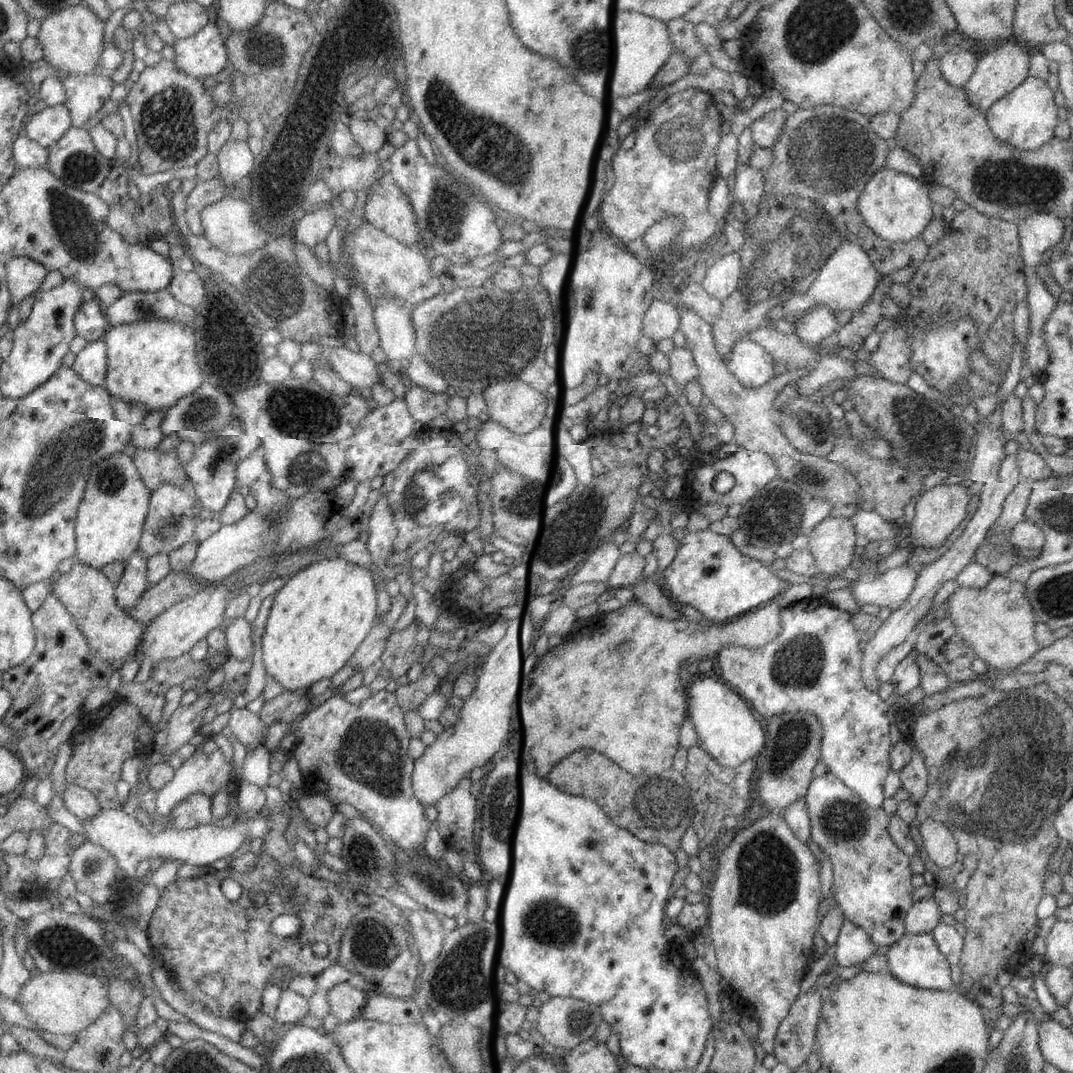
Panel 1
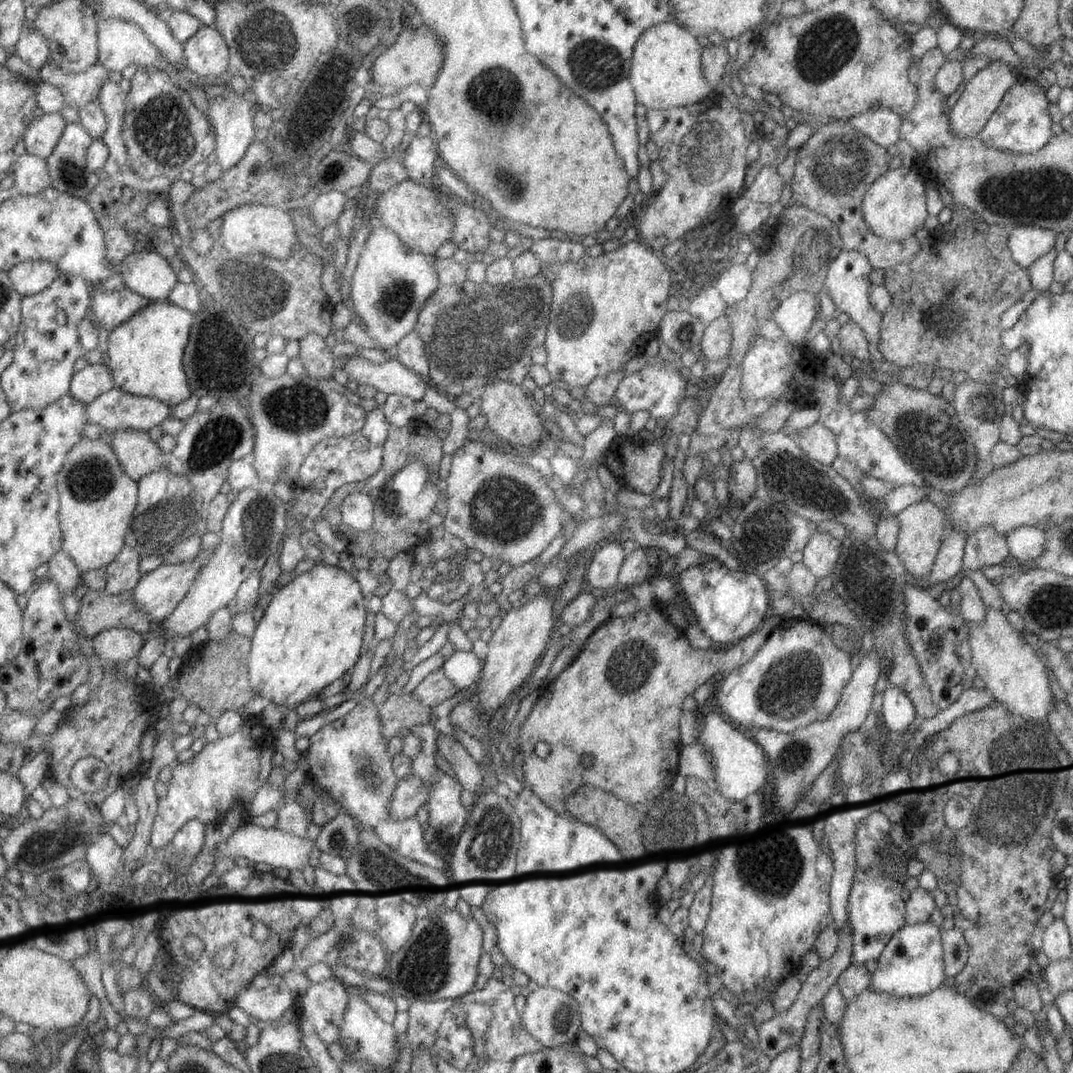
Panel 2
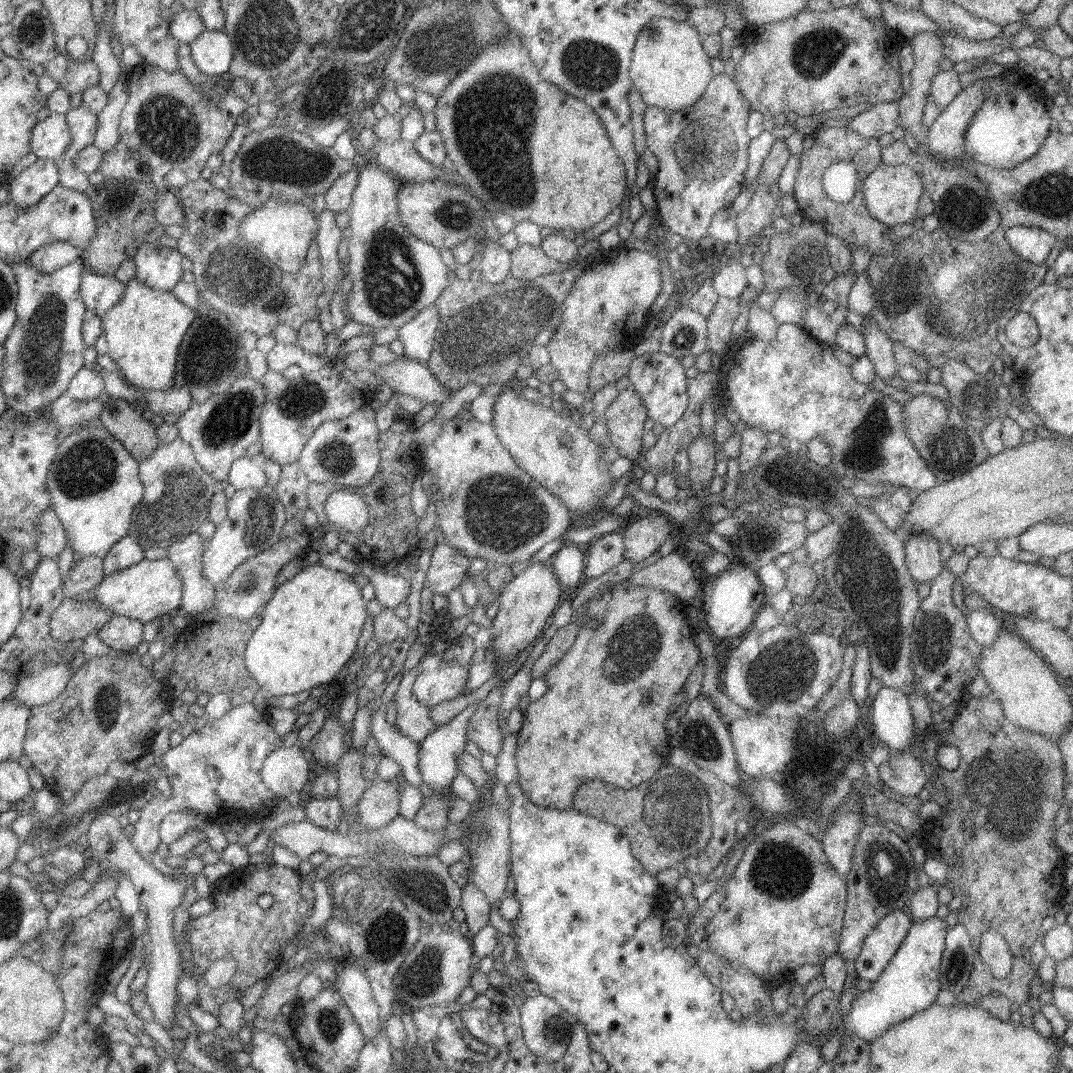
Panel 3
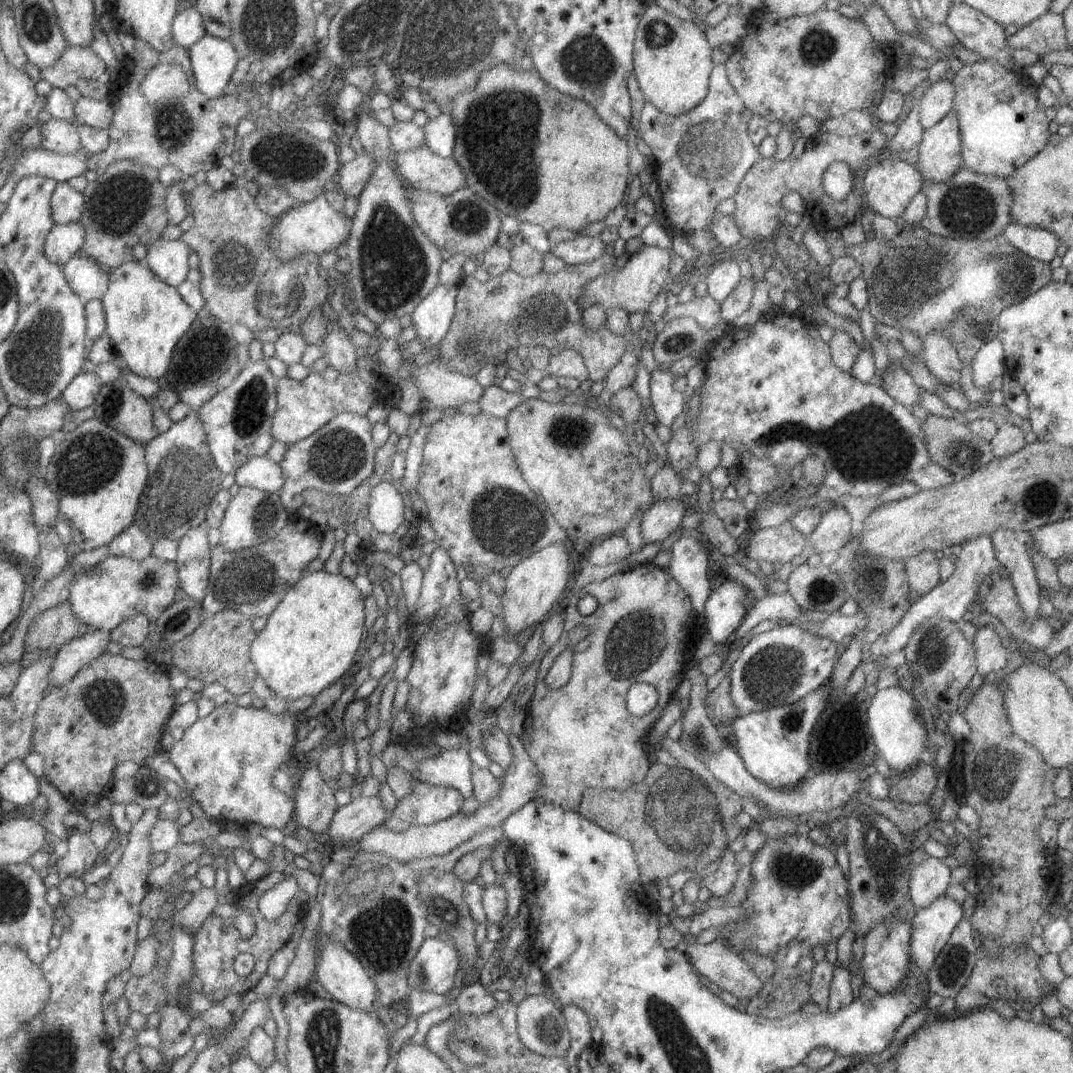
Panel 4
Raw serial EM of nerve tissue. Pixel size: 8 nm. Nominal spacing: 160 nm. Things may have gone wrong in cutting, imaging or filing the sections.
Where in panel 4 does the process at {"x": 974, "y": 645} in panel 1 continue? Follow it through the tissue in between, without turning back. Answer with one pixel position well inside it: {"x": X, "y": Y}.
{"x": 1041, "y": 711}

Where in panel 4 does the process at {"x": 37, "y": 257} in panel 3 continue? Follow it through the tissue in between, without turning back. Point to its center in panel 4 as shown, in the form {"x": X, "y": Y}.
{"x": 65, "y": 242}

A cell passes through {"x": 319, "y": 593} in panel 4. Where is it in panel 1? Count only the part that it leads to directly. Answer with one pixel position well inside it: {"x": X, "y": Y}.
{"x": 320, "y": 616}

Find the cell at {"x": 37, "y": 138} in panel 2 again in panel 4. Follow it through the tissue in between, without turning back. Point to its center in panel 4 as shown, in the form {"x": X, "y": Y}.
{"x": 59, "y": 136}

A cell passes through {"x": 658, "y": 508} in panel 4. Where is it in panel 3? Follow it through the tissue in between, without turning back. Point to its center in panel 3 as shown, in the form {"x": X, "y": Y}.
{"x": 642, "y": 537}

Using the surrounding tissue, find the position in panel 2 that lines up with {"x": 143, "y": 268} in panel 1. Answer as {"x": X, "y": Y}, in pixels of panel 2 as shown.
{"x": 141, "y": 277}

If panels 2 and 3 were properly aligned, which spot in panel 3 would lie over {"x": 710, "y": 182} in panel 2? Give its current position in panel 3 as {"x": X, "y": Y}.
{"x": 710, "y": 181}

